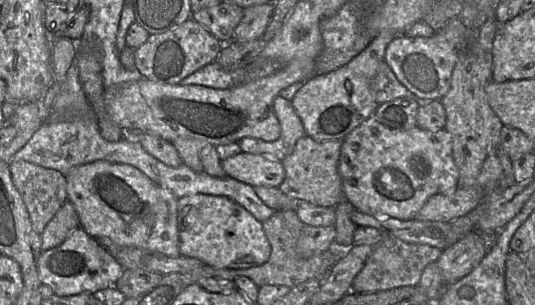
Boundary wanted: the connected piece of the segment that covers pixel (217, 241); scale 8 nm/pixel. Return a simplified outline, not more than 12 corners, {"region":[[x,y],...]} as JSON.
{"region":[[224,196],[178,198],[180,254],[260,266],[262,222]]}

